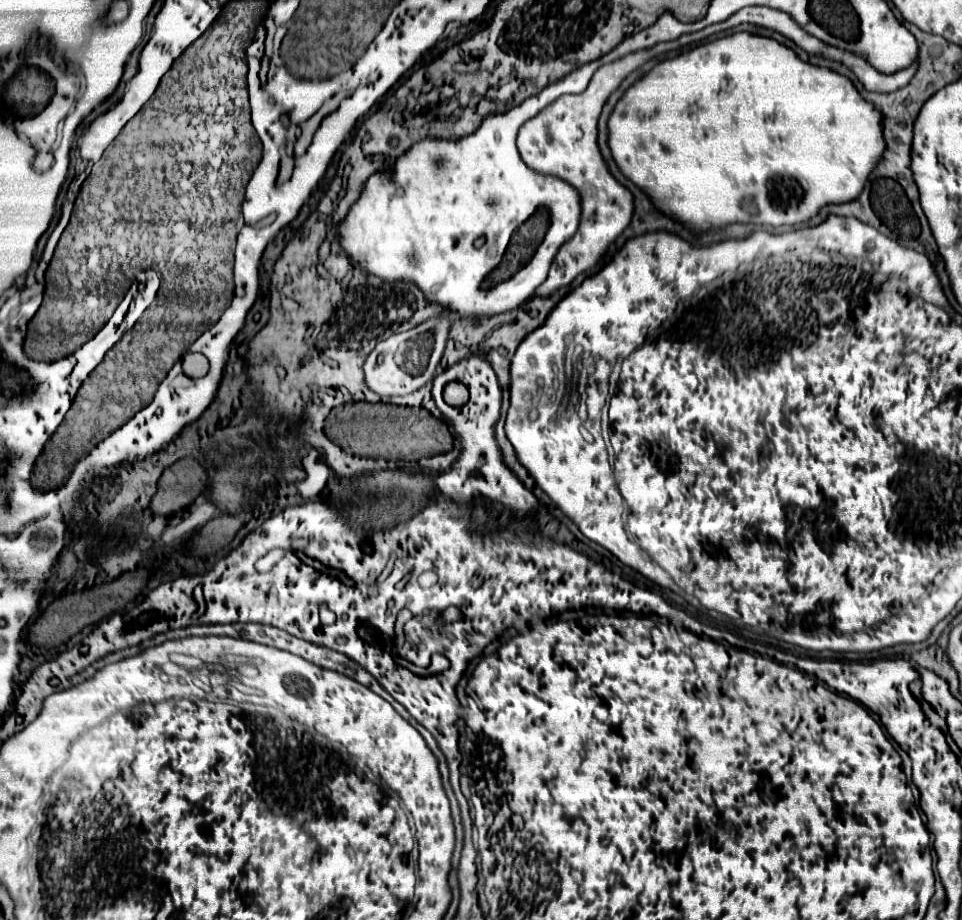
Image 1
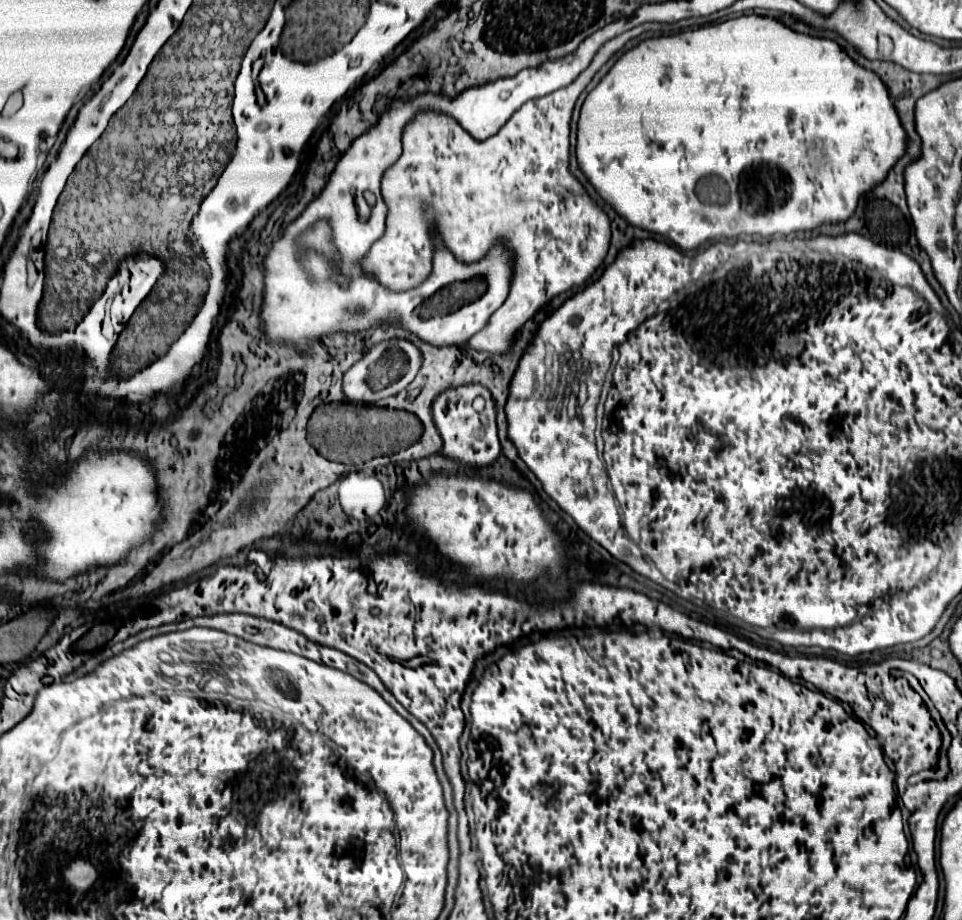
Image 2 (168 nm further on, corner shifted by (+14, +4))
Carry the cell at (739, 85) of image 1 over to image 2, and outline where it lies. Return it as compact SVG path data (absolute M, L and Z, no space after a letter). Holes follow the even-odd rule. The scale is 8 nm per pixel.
M742 15L722 23L706 25L694 31L684 31L670 37L646 39L640 45L626 51L608 75L596 85L596 89L586 97L580 121L578 121L578 143L576 157L580 169L586 173L594 189L622 215L630 225L648 229L652 233L664 235L673 245L683 251L696 250L708 239L748 235L788 235L792 231L810 231L820 223L834 223L848 219L854 207L874 183L886 179L890 165L894 165L906 151L906 133L898 121L894 105L890 103L886 87L880 79L862 67L858 67L838 43L830 39L808 37L790 31L782 23L770 17Z

